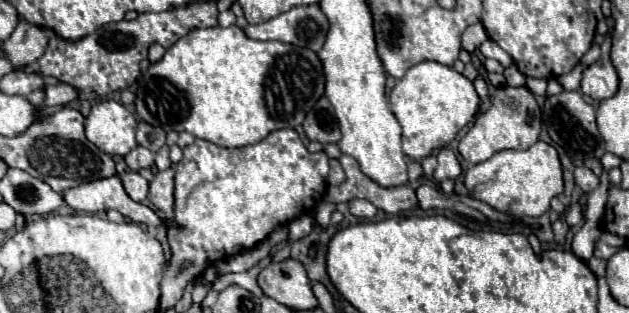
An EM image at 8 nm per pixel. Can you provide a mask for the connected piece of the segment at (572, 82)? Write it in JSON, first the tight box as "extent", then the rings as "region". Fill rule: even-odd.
{"extent":[556,64,584,90],"region":[[[578,64],[572,72],[568,72],[568,74],[564,74],[564,76],[558,76],[556,80],[560,82],[560,86],[562,86],[564,90],[578,90],[578,88],[580,88],[582,70],[584,70],[584,66],[582,66],[582,64]]]}

